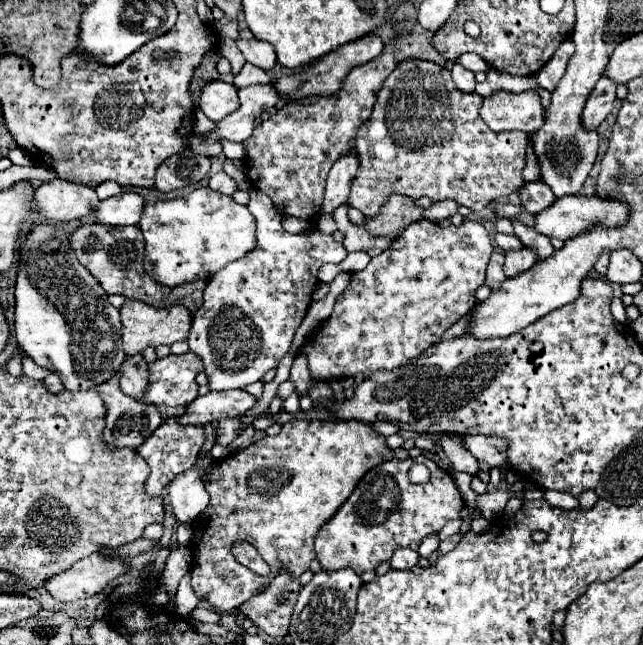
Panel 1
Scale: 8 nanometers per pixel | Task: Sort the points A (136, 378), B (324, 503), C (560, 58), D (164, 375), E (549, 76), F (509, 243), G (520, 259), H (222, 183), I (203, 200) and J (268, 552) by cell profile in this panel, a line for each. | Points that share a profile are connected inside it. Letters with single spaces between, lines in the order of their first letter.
A
B J
C E
D
F
G
H
I

